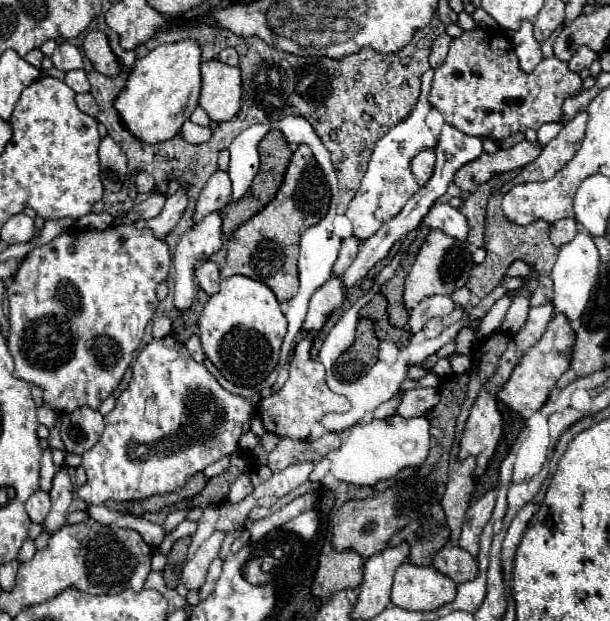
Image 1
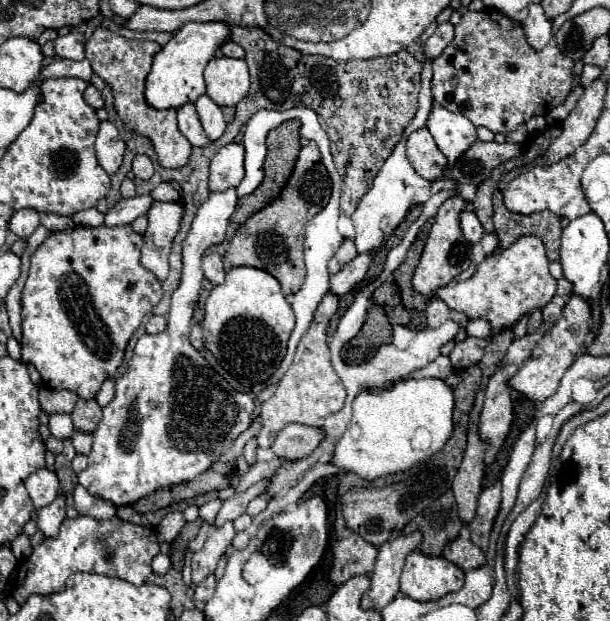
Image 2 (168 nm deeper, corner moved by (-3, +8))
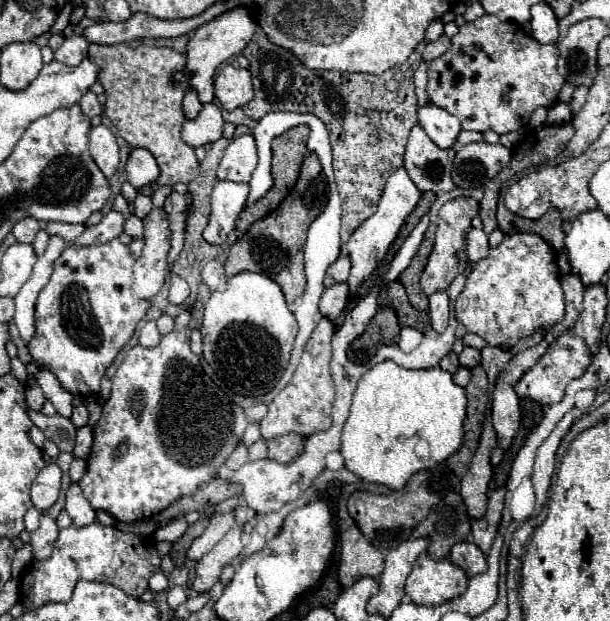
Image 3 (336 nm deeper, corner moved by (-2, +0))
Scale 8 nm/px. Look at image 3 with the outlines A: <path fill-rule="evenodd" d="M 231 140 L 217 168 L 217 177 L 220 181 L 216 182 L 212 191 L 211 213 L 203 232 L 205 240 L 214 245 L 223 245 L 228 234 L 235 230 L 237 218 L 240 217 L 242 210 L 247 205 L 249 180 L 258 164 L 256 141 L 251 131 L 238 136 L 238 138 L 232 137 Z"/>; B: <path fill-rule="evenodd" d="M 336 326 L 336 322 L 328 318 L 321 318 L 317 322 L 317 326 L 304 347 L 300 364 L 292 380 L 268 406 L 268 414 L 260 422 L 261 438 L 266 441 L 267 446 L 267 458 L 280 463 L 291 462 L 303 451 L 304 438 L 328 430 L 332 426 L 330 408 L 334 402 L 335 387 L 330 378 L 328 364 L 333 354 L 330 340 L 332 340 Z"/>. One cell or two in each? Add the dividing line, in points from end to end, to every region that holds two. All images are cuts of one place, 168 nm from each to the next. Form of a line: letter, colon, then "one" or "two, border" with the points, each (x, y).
A: two, border (220, 180), (231, 179), (248, 183)
B: two, border (304, 437), (290, 432), (277, 435), (266, 441)

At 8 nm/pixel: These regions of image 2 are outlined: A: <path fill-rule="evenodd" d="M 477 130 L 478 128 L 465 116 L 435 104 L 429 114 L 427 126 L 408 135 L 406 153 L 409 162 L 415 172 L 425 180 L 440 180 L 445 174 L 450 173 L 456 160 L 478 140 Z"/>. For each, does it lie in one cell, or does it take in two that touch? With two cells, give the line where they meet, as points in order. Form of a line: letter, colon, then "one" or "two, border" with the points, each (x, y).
A: two, border (426, 127), (445, 159), (446, 173)

